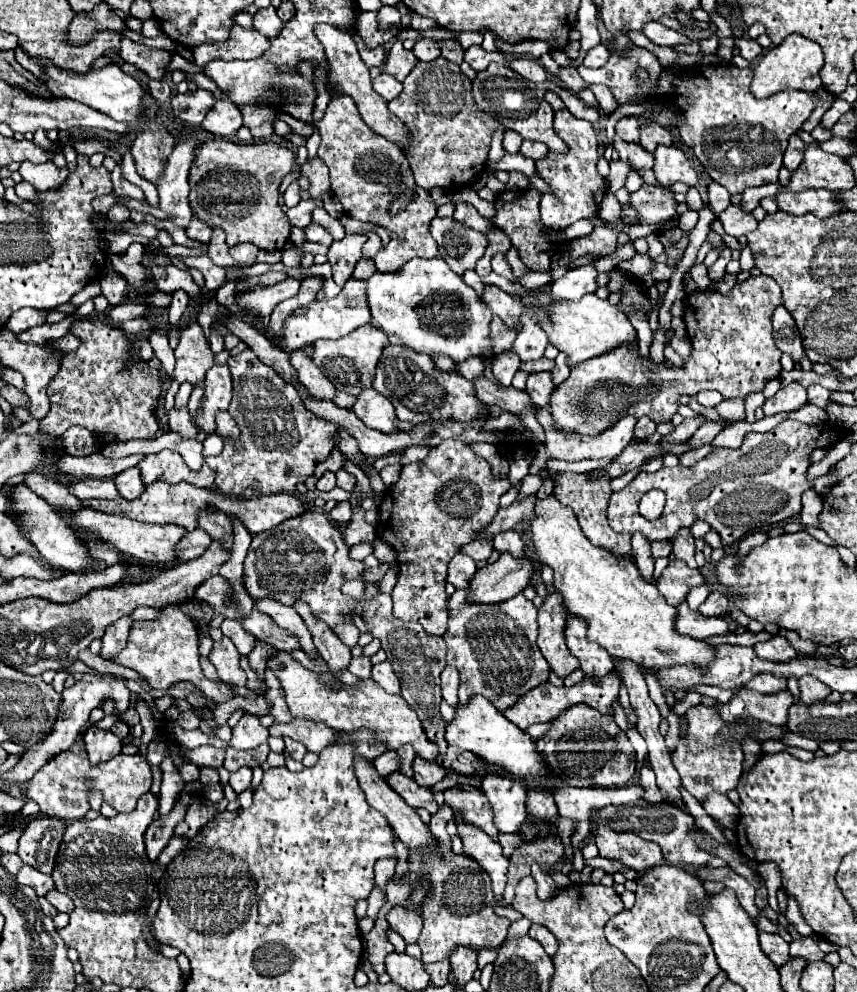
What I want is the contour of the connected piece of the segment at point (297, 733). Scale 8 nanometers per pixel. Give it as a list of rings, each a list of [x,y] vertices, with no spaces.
[[[293,718],[291,722],[275,722],[269,726],[271,736],[289,736],[297,742],[301,742],[309,752],[321,754],[325,746],[335,744],[343,734],[339,730],[329,728],[325,722],[313,722],[309,718]]]

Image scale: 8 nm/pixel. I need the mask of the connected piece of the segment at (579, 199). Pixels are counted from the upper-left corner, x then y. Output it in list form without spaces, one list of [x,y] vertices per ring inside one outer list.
[[[547,90],[545,92],[545,100],[551,104],[553,112],[555,112],[555,120],[553,120],[553,128],[557,132],[557,136],[569,146],[569,150],[565,154],[555,154],[555,152],[547,152],[545,158],[537,160],[537,172],[539,176],[549,184],[549,192],[541,196],[541,222],[547,228],[567,228],[577,220],[591,220],[593,226],[607,226],[605,220],[599,218],[599,202],[595,198],[595,192],[607,192],[607,180],[597,172],[595,164],[599,158],[599,144],[597,144],[597,136],[595,130],[591,126],[591,122],[575,118],[565,102],[553,92]]]

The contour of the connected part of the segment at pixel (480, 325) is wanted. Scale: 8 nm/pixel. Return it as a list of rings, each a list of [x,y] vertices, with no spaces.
[[[411,258],[407,260],[399,270],[395,272],[375,272],[367,280],[367,302],[371,306],[373,320],[379,322],[385,334],[397,336],[405,348],[411,348],[415,352],[423,354],[445,354],[455,364],[465,362],[473,356],[487,356],[493,354],[491,336],[489,336],[489,324],[491,324],[491,308],[487,302],[471,288],[467,286],[461,276],[457,276],[441,258]]]

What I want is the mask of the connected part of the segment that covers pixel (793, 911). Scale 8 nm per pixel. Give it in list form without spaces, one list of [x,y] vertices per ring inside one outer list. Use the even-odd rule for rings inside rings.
[[[788,895],[788,906],[785,912],[785,916],[790,924],[795,926],[795,929],[801,936],[811,936],[814,934],[811,927],[804,920],[799,905],[794,897]]]

